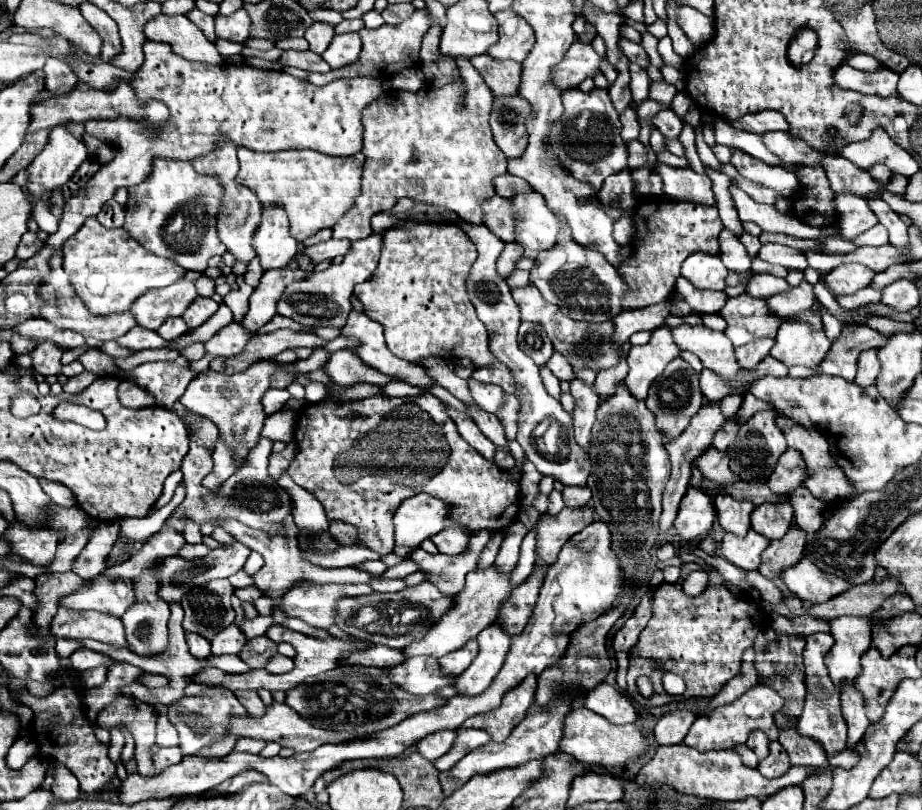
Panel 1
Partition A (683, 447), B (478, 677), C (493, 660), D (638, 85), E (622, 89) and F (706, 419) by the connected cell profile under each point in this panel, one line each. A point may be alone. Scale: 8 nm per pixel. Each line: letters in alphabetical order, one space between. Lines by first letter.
A F
B C
D
E

